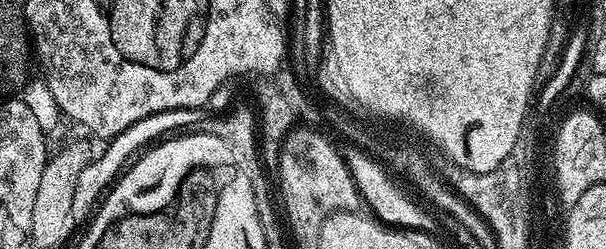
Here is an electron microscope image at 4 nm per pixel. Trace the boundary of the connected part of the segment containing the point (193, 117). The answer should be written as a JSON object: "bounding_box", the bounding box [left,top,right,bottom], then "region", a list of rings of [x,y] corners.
{"bounding_box":[73,108,206,221],"region":[[[202,108],[171,109],[169,112],[159,112],[144,120],[139,120],[133,127],[127,128],[126,131],[112,138],[104,148],[103,153],[95,158],[89,167],[85,167],[85,170],[81,171],[81,176],[77,181],[77,190],[73,203],[73,213],[76,220],[83,221],[83,218],[86,220],[92,214],[96,205],[108,190],[110,183],[120,174],[122,170],[121,165],[131,153],[135,152],[141,146],[141,148],[144,148],[147,144],[158,140],[161,136],[190,129],[193,123],[201,121],[205,116],[206,112]]]}

